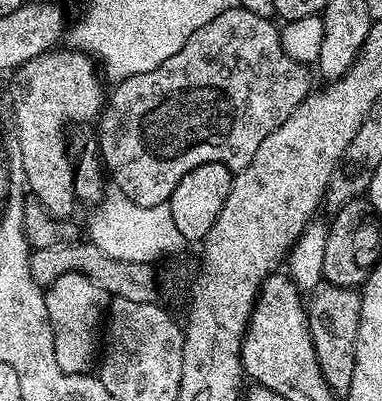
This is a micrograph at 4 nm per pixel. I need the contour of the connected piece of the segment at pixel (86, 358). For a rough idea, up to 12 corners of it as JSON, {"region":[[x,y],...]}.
{"region":[[65,273],[45,294],[57,365],[97,363],[107,290]]}

